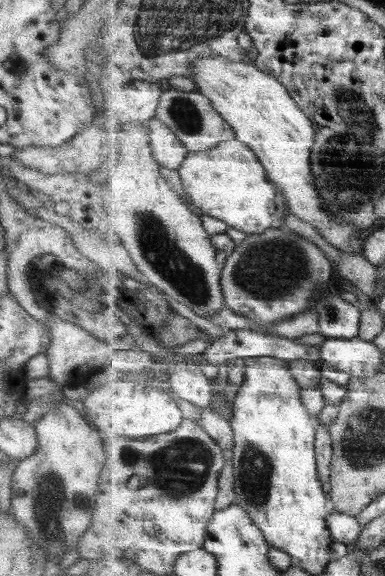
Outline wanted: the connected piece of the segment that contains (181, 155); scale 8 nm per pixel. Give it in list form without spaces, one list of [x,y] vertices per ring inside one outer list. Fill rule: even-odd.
[[[156,116],[149,121],[148,131],[155,161],[167,168],[179,170],[190,152],[186,144]]]

